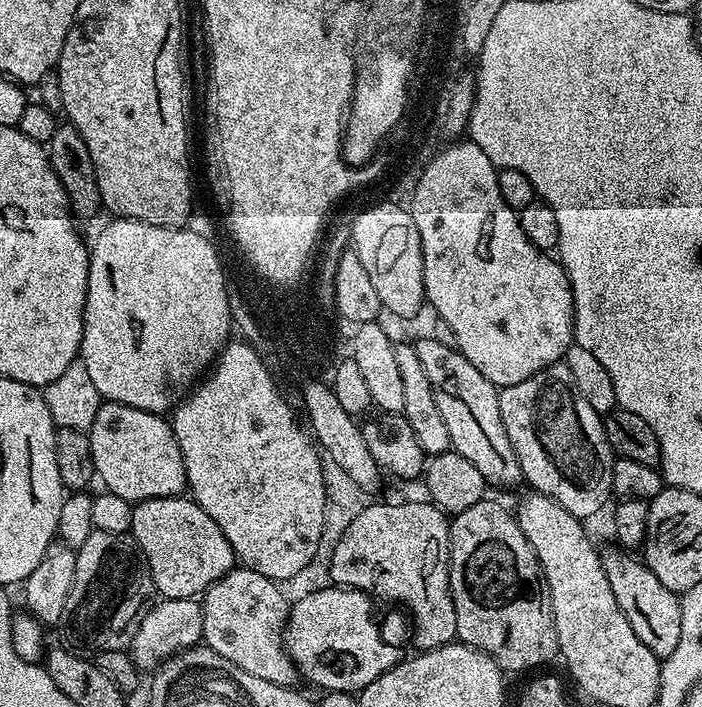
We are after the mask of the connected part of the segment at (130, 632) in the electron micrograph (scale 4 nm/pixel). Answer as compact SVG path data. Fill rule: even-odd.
M92 531L76 554L74 586L58 628L64 635L63 643L81 654L131 649L132 639L156 595L148 564L131 535Z

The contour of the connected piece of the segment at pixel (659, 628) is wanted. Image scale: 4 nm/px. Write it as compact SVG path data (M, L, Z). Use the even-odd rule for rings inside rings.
M619 547L603 549L600 565L606 574L606 582L610 582L610 590L614 590L614 598L618 598L622 614L626 614L630 626L634 626L634 634L650 646L655 656L667 658L674 654L678 638L682 638L680 596L666 590L666 586L658 582L658 574L654 574L654 570L650 570L639 555L625 554Z

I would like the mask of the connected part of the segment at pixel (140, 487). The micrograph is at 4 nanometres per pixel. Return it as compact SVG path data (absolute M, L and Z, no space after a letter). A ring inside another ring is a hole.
M101 403L98 414L94 418L94 426L87 431L92 461L96 467L98 480L104 483L107 491L118 494L118 498L126 498L130 502L149 500L150 498L166 498L179 496L188 487L186 466L182 462L182 450L174 438L171 423L159 412L138 410L125 404Z

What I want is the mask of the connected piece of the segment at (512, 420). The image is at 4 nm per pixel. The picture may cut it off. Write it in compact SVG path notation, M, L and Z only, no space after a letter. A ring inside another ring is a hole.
M567 363L552 364L522 382L500 388L499 393L498 410L502 414L510 446L514 446L514 454L520 463L521 477L526 484L528 480L529 489L549 496L554 502L558 502L558 506L581 518L594 515L608 499L613 499L614 453L604 433L604 421L601 413L596 412L594 406L586 402L586 398L582 398Z

